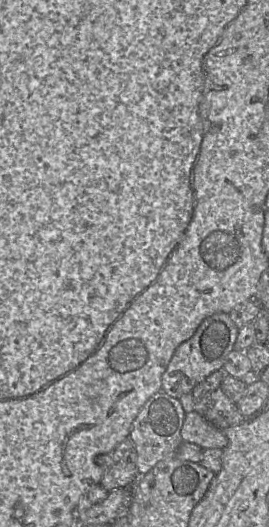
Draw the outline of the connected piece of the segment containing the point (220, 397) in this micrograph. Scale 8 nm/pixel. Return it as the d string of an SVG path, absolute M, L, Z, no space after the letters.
M222 370L211 373L191 392L194 411L221 430L237 426L245 419L221 388L224 374Z

